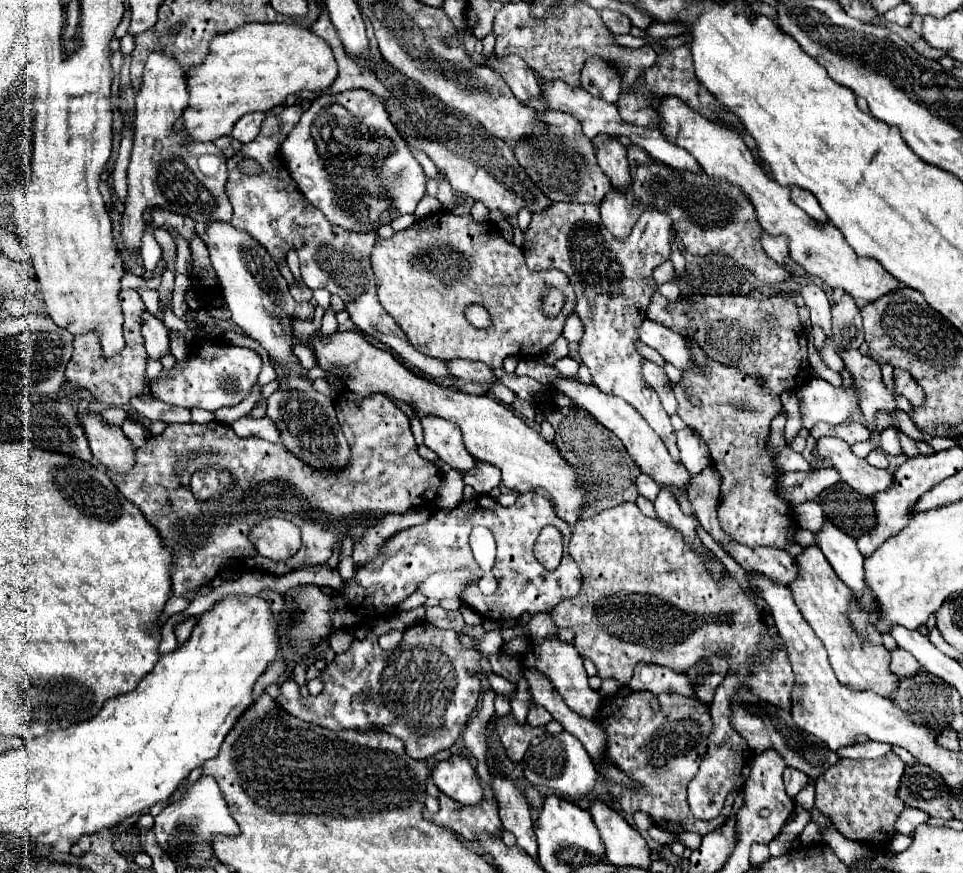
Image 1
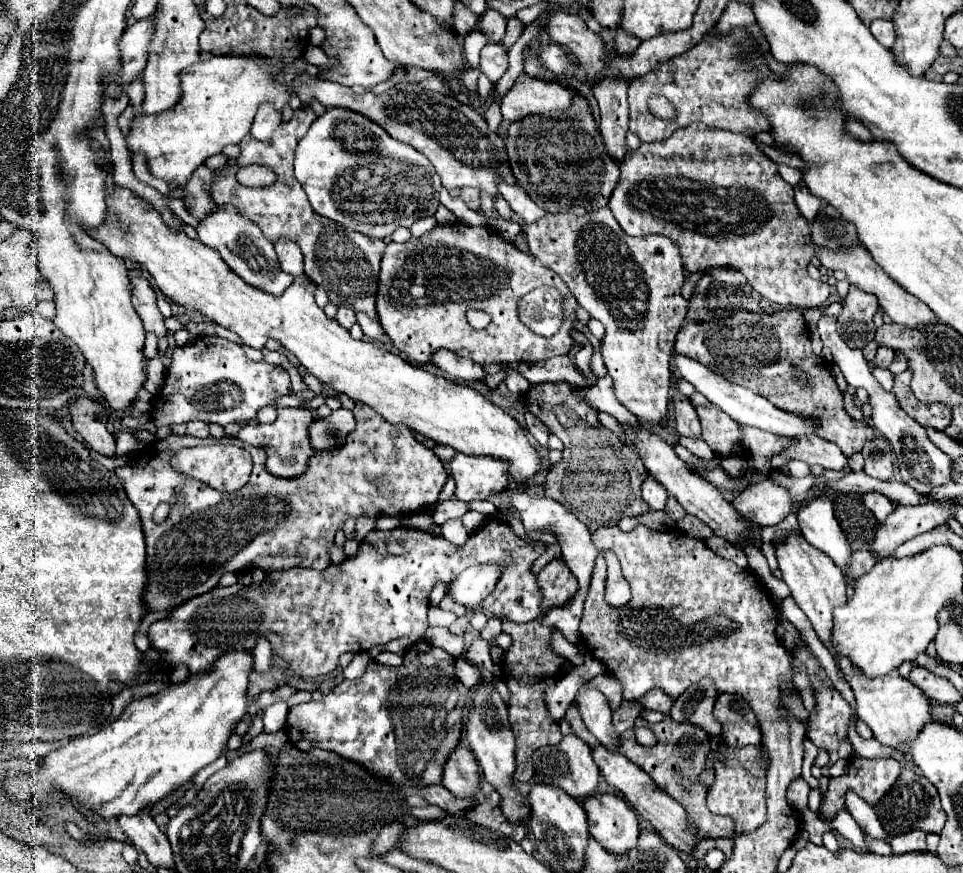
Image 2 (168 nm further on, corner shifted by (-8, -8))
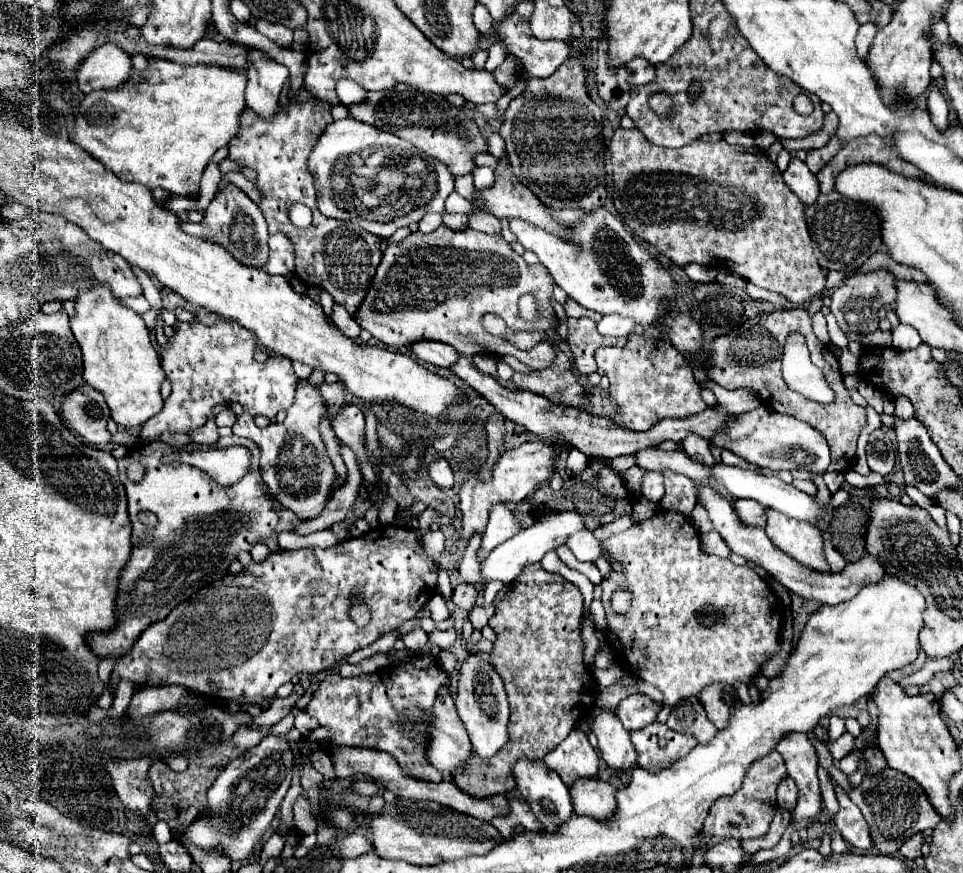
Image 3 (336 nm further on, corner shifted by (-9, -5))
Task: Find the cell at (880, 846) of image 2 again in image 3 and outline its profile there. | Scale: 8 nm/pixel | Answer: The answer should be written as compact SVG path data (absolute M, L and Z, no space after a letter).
M837 785L837 799L839 799L839 813L833 817L839 833L847 843L857 849L871 849L873 839L869 835L869 825L861 813L861 809L847 797L847 793Z

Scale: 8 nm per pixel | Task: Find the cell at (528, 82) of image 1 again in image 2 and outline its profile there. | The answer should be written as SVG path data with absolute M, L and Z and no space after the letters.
M486 44L480 56L480 72L484 72L492 82L496 82L508 68L508 52L502 44Z

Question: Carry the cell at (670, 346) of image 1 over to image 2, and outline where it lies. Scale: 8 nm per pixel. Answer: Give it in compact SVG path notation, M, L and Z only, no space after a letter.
M676 354L674 358L676 362L676 368L678 372L682 374L682 378L686 378L700 394L704 394L712 404L716 404L720 410L724 410L732 420L736 420L738 424L746 424L746 426L756 426L760 430L766 430L766 432L772 432L772 434L778 434L778 436L802 436L802 434L812 434L816 432L816 422L812 422L812 418L800 418L796 414L790 414L790 412L784 412L784 410L778 410L776 406L772 406L766 398L750 392L748 388L742 388L742 386L736 386L736 384L730 384L726 382L722 376L714 374L712 370L708 370L706 366L686 358L686 356L680 356Z

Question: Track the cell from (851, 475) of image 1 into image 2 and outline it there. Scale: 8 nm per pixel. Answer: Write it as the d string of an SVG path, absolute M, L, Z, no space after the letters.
M816 434L798 436L792 440L794 442L788 448L784 448L782 452L778 452L770 458L770 464L774 470L782 468L790 460L804 460L810 466L820 464L828 470L844 470L848 464L848 458L842 454L842 450L836 444L824 440Z

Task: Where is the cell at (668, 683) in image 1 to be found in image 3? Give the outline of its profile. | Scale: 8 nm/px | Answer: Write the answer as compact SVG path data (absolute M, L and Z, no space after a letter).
M635 693L635 695L625 697L619 703L615 713L627 731L635 731L635 729L643 729L649 723L653 723L657 719L657 713L661 711L661 707L663 705L653 701L649 695Z

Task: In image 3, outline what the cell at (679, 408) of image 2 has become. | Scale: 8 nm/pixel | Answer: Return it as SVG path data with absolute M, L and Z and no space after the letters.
M689 433L683 441L681 441L681 447L691 453L691 457L699 457L699 461L707 461L707 465L713 465L715 459L709 451L709 441L699 437L697 433Z

